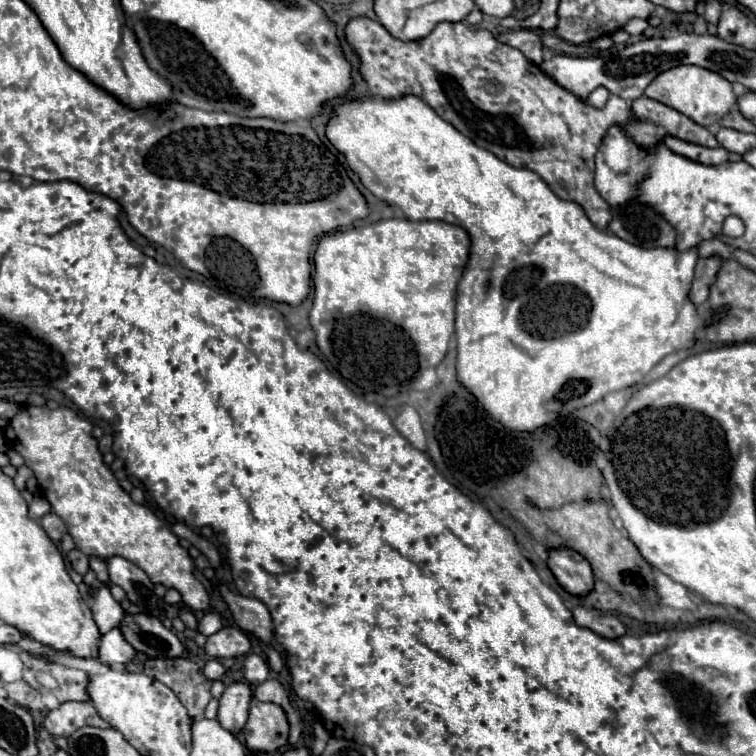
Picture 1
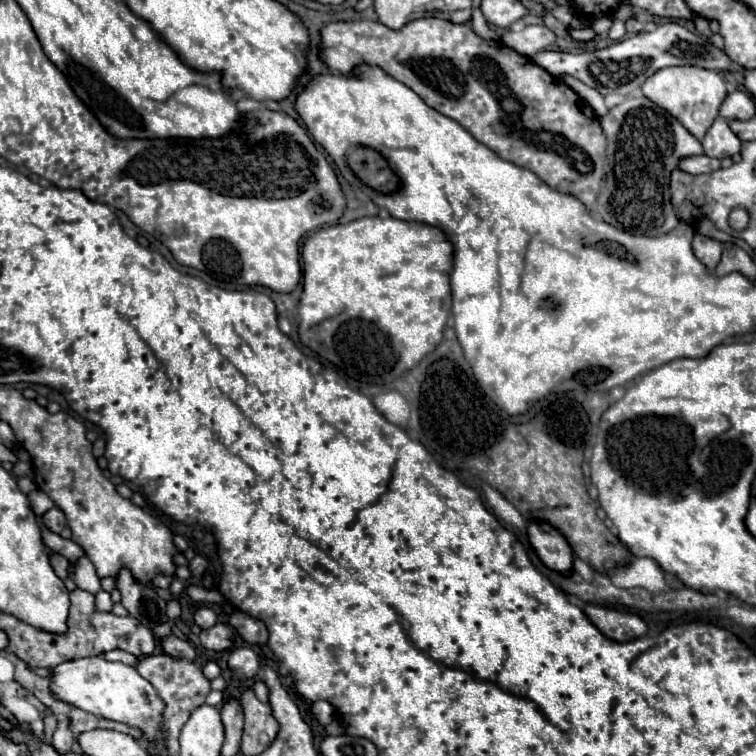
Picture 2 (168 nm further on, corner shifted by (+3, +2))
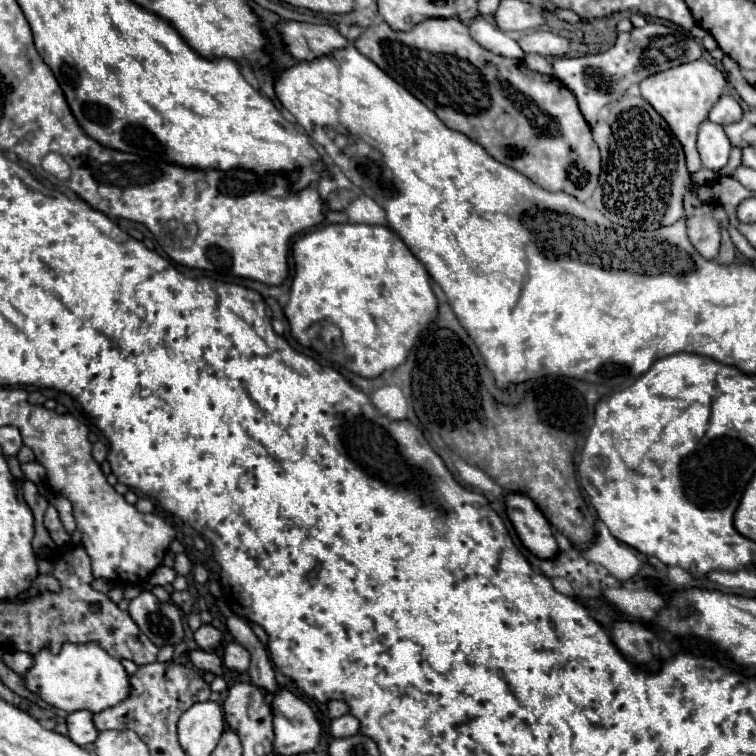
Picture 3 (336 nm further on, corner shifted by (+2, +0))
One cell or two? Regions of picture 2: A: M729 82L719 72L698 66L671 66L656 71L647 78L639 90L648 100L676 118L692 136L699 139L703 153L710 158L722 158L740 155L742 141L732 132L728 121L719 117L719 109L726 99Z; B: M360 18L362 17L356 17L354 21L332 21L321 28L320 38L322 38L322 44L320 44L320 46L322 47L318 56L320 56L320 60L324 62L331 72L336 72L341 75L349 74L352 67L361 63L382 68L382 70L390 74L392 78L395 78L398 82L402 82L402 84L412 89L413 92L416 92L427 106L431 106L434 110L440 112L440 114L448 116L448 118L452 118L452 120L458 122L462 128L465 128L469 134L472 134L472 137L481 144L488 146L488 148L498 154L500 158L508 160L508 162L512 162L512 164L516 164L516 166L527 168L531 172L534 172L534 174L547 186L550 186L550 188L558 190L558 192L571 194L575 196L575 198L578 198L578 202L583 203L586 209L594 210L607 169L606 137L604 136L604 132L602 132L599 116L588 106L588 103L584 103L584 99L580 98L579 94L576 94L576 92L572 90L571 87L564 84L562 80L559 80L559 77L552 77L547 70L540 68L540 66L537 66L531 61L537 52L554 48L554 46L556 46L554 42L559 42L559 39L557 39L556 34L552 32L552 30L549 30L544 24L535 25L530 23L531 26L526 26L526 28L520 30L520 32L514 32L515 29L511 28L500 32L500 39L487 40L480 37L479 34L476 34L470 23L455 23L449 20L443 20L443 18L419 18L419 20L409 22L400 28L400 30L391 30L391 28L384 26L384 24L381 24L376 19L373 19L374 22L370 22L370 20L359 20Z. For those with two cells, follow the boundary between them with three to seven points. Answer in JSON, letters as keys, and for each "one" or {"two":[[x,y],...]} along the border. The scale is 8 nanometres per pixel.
{"A":{"two":[[718,116],[707,128],[701,141]]},"B":{"two":[[499,40],[515,49],[530,59]]}}

